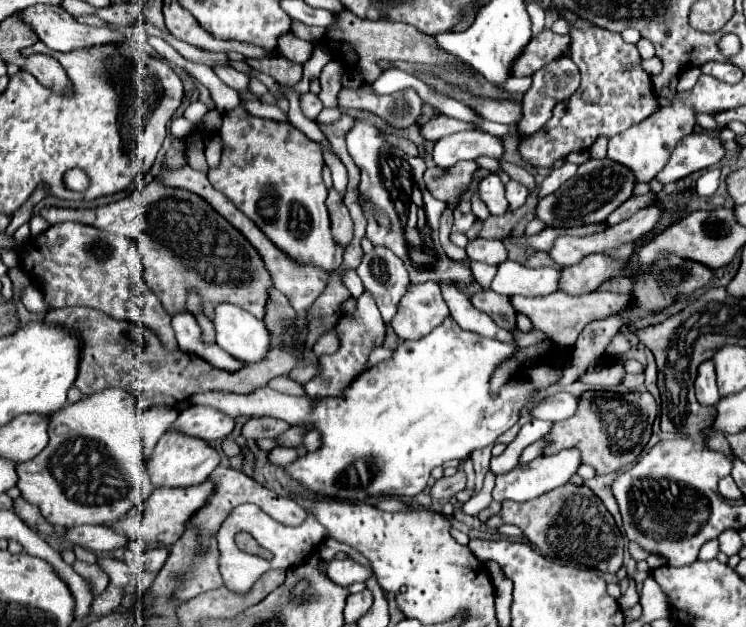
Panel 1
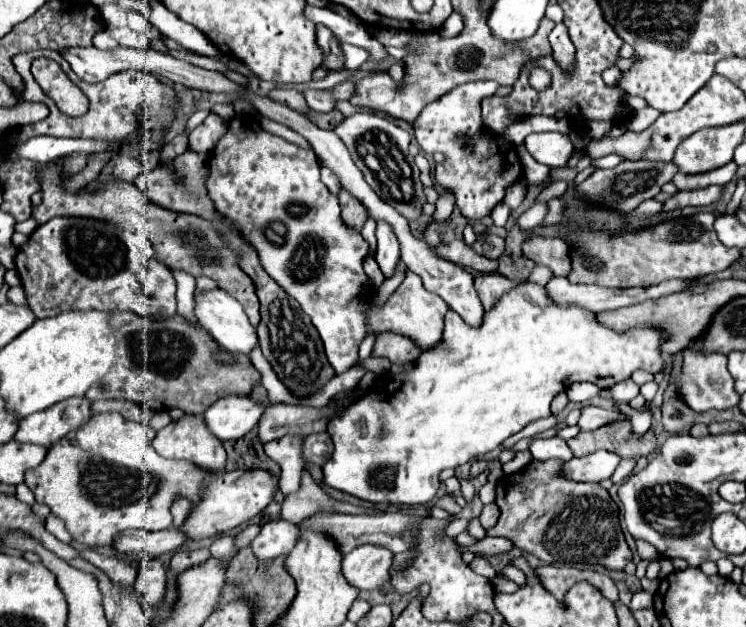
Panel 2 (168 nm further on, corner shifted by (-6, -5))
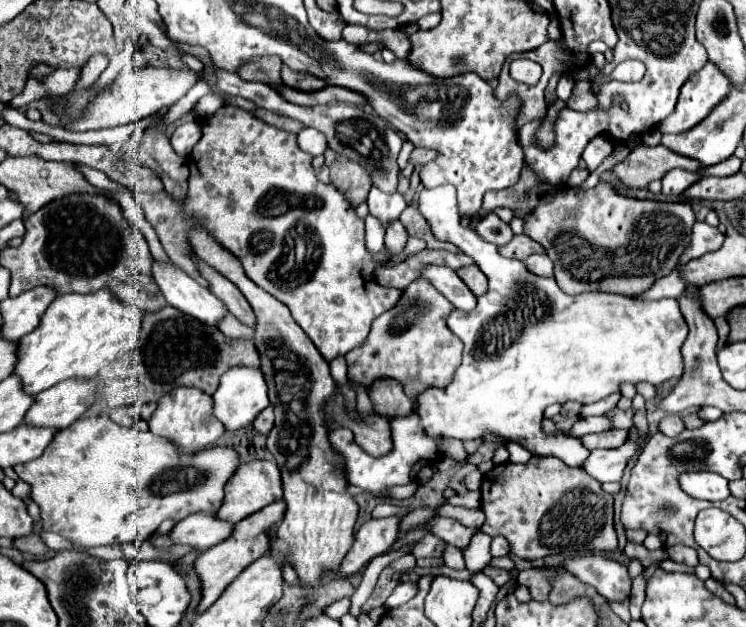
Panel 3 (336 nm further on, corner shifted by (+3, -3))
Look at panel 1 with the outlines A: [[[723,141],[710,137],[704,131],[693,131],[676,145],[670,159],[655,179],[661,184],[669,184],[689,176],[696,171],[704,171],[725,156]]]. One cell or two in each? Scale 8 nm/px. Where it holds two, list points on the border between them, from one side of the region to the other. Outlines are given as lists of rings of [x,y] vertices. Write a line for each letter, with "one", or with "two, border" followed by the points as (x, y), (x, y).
A: one

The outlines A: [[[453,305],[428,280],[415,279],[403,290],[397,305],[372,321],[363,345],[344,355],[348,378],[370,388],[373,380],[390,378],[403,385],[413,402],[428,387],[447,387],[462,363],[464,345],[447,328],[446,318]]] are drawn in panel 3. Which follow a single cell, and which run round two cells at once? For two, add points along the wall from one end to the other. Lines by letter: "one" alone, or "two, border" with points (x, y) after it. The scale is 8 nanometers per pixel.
A: one

